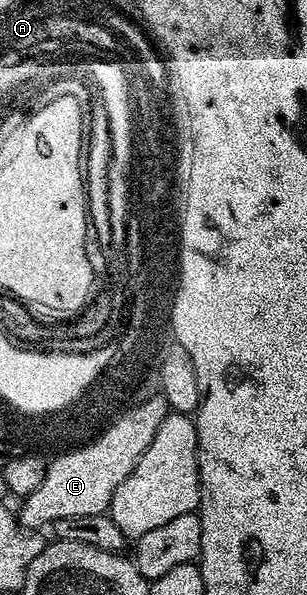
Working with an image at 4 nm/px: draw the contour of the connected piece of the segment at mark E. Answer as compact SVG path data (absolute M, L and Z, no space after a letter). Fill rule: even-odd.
M155 394L140 402L136 411L122 419L118 425L107 432L107 440L102 440L84 454L75 454L69 458L55 455L47 463L44 482L32 490L32 494L21 501L20 523L23 528L42 530L42 527L60 518L81 518L83 514L106 512L112 502L112 494L136 470L136 462L148 450L160 422L164 422L168 406L161 394Z

